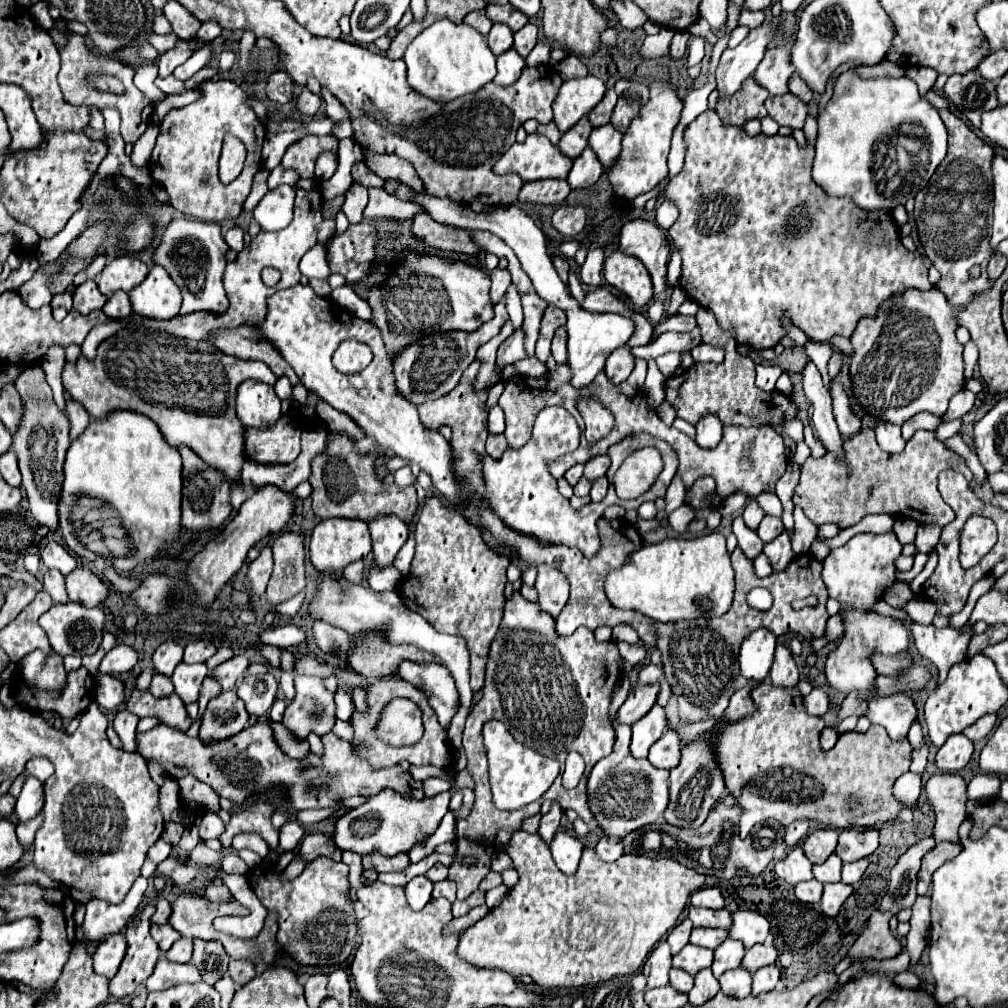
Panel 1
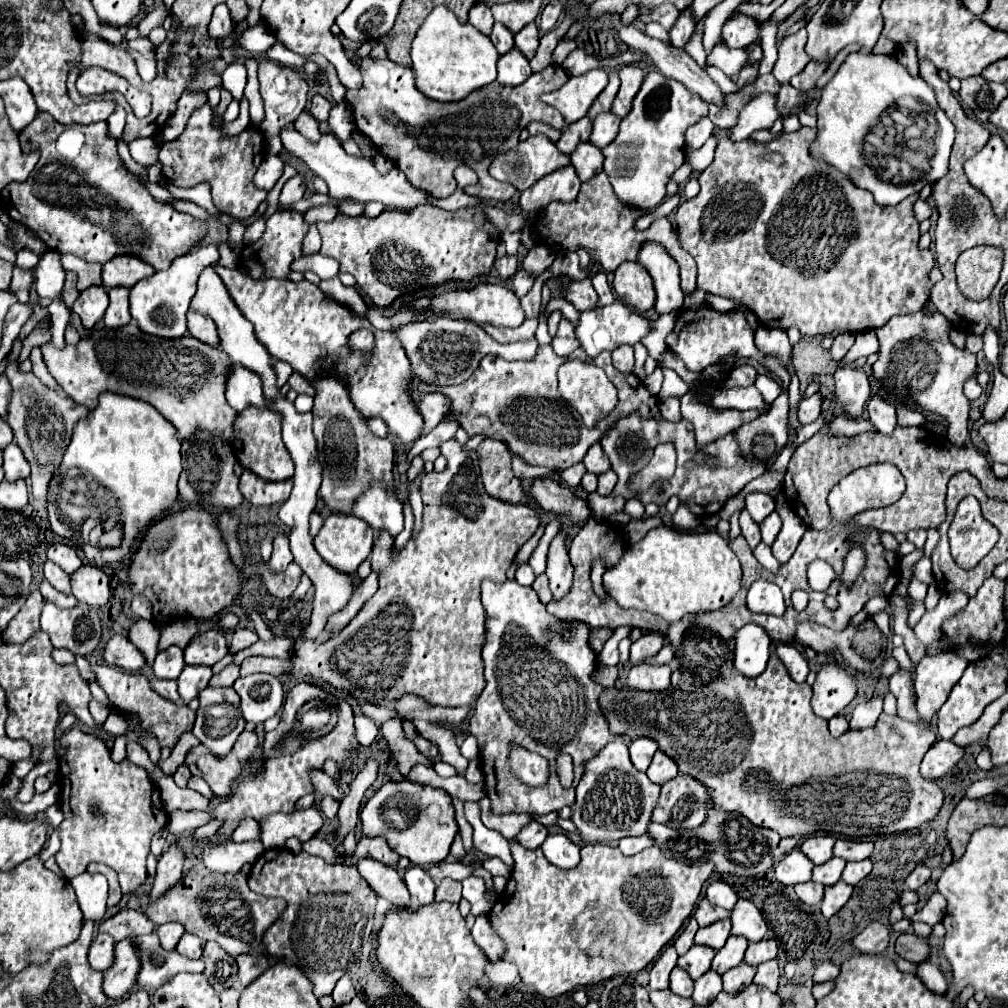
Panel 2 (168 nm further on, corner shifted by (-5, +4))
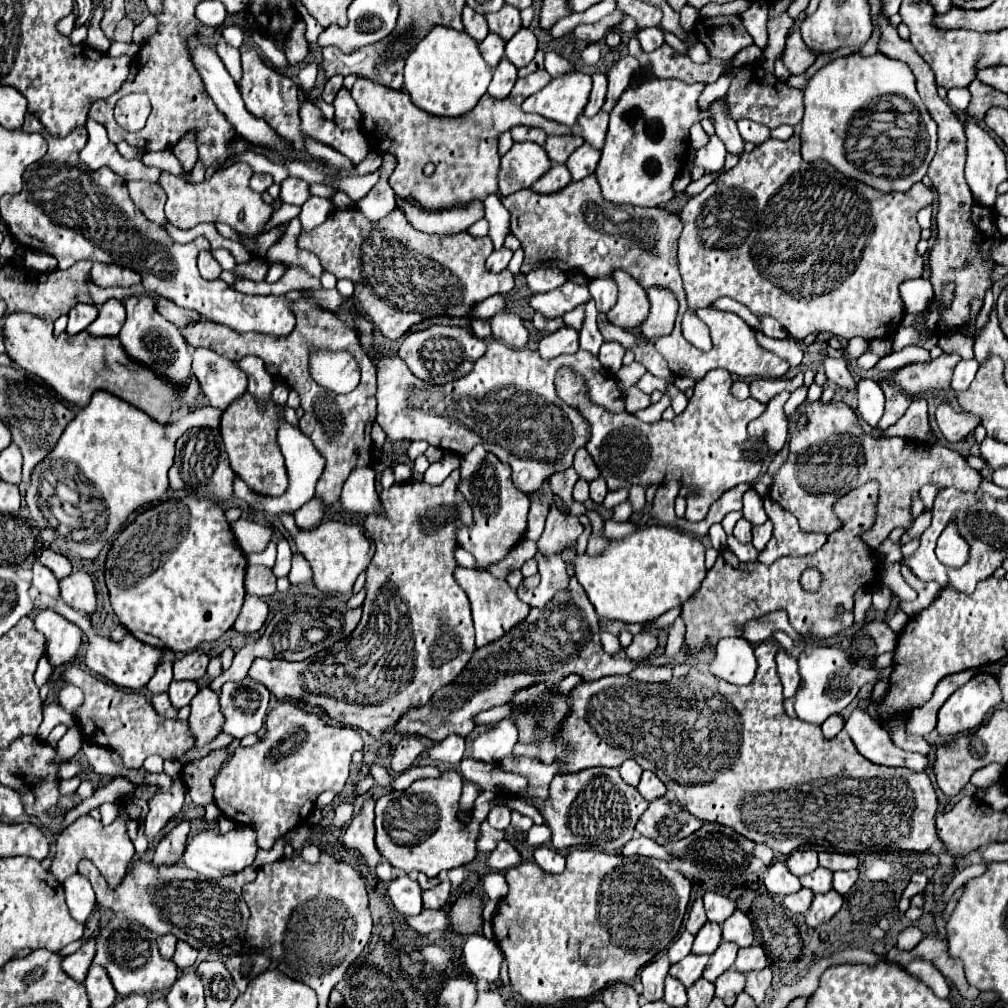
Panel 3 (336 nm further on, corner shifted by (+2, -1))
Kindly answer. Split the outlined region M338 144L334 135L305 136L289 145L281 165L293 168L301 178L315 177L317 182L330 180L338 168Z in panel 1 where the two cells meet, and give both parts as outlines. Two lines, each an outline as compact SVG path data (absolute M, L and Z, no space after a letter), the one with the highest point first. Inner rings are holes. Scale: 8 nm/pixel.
M334 135L305 136L285 150L281 165L293 168L301 178L315 177L315 162L323 151L337 153L339 141Z
M323 151L315 162L315 180L327 181L332 178L338 168L338 155L332 151Z

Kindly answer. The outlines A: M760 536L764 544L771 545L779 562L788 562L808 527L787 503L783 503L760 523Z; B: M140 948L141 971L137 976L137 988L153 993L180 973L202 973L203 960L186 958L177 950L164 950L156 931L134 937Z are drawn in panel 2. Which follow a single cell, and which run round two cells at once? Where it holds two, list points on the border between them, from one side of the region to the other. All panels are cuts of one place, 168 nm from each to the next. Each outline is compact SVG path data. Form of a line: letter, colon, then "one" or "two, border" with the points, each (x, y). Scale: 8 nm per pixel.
A: two, border (776, 510), (781, 520), (781, 527), (771, 545)
B: one

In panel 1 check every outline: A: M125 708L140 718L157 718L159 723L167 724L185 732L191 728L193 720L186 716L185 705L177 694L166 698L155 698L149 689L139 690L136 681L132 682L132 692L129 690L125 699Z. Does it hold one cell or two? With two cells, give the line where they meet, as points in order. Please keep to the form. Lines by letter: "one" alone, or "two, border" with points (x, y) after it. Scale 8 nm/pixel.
A: one

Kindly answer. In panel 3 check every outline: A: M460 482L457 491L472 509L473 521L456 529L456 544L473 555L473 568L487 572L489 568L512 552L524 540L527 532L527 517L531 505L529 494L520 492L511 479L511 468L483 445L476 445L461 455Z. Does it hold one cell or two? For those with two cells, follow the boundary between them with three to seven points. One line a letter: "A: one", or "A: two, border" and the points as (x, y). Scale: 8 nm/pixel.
A: one

